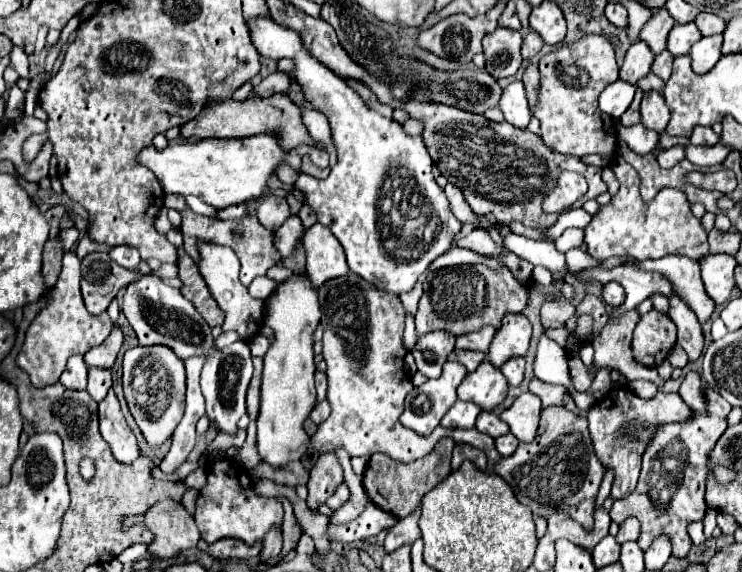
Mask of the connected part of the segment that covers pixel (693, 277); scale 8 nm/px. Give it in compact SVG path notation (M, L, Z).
M664 256L660 260L636 262L636 266L644 270L658 270L660 274L664 274L672 282L676 292L680 292L682 300L694 310L700 322L706 322L714 312L716 304L704 292L700 266L696 260L690 260L686 256Z

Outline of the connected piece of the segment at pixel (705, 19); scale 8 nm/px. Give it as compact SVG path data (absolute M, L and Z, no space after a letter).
M702 12L696 16L694 24L698 26L700 34L702 36L712 36L712 34L722 34L724 32L724 26L726 22L722 18L718 18L716 14L710 14L710 12Z

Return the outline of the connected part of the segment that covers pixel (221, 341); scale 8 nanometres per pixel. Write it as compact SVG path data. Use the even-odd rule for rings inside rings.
M234 330L229 332L223 332L217 339L215 339L213 347L215 350L221 350L222 348L233 344L239 339L239 335Z

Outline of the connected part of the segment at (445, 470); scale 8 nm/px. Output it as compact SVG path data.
M444 438L434 446L434 450L428 456L414 460L412 464L396 464L394 460L388 460L388 456L380 456L380 454L372 456L364 472L364 490L368 498L382 510L394 514L396 518L408 516L420 504L422 496L450 474L452 448L454 448L454 442Z

